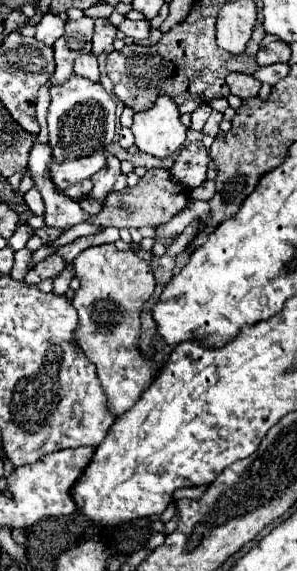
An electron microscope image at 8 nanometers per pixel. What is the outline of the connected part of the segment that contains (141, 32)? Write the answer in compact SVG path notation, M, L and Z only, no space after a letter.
M123 20L121 24L119 24L119 30L125 34L125 36L129 36L129 38L133 38L133 40L137 40L137 38L149 38L151 36L151 24L147 22L147 20Z

